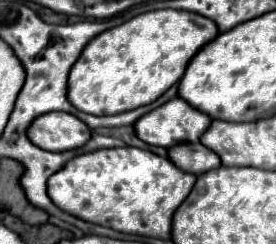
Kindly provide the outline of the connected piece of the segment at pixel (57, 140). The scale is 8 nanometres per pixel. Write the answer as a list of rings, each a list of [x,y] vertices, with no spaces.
[[[54,111],[54,113],[44,113],[42,117],[36,117],[30,123],[30,129],[26,135],[40,149],[70,151],[70,149],[82,147],[92,137],[92,131],[78,117],[70,113]]]

